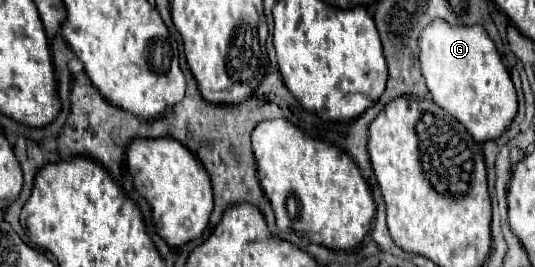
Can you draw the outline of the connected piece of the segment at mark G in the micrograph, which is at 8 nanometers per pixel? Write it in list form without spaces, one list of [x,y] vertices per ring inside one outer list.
[[[434,19],[420,33],[420,69],[436,105],[452,113],[476,141],[498,139],[518,111],[514,83],[496,45],[480,25],[450,25]]]

